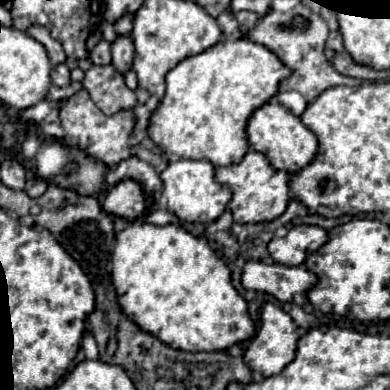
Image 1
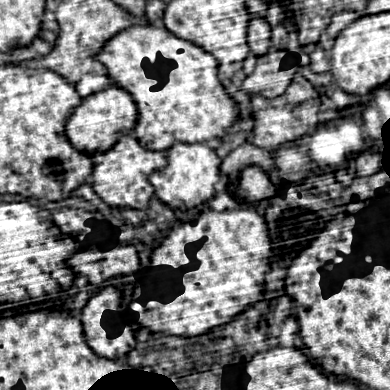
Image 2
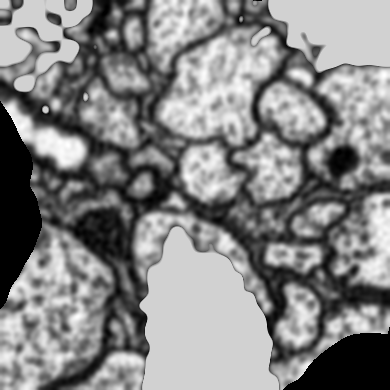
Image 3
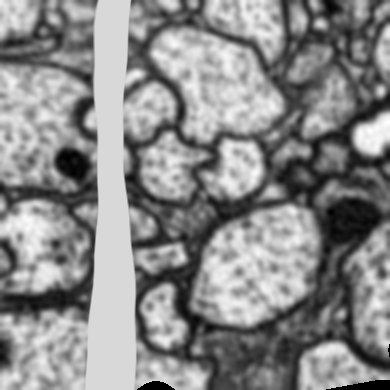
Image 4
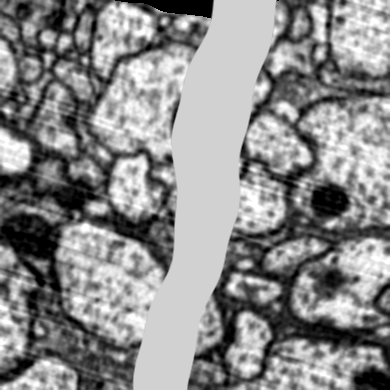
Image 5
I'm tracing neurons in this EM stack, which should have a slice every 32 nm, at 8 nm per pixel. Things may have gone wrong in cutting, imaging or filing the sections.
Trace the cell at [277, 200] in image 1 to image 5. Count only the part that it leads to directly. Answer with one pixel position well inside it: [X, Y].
[256, 203]

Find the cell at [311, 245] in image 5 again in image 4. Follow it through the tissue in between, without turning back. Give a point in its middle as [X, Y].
[141, 225]

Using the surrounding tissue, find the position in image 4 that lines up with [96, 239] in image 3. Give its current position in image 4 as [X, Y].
[356, 228]

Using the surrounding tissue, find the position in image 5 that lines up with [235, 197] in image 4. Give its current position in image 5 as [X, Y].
[133, 215]

